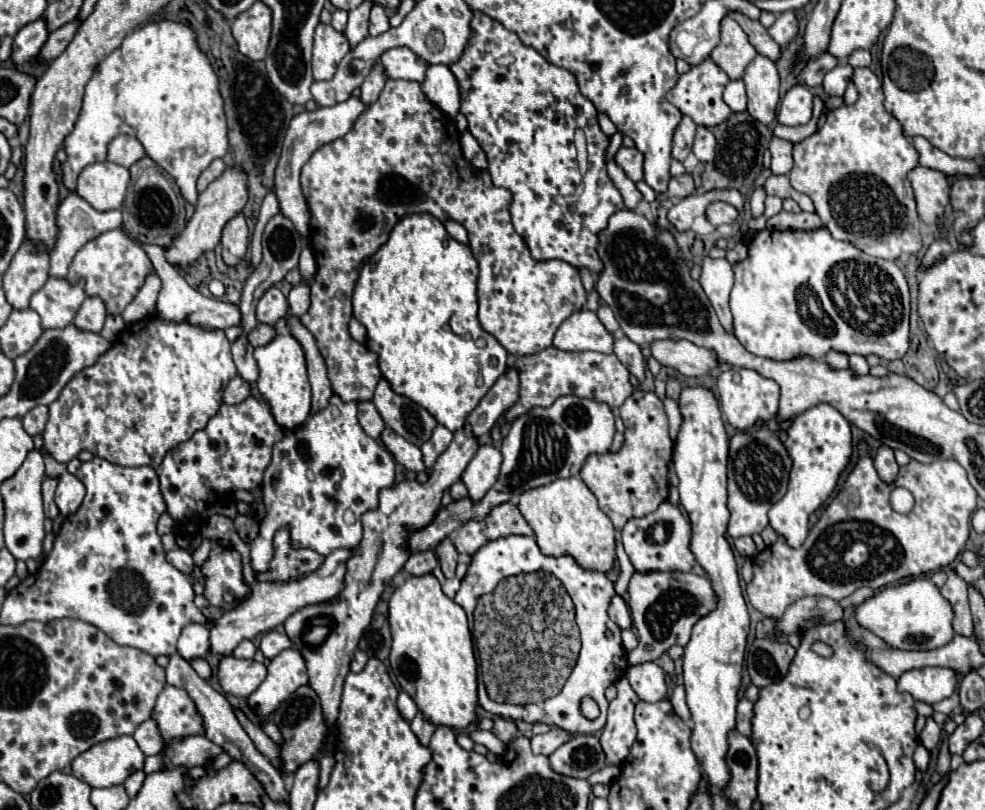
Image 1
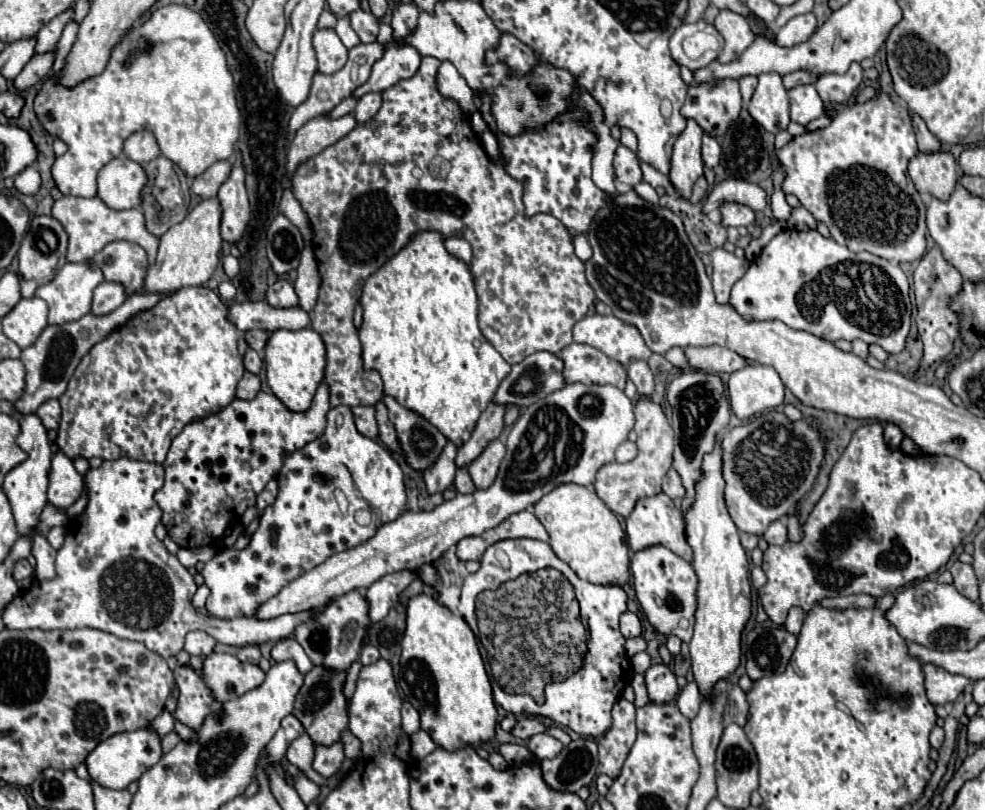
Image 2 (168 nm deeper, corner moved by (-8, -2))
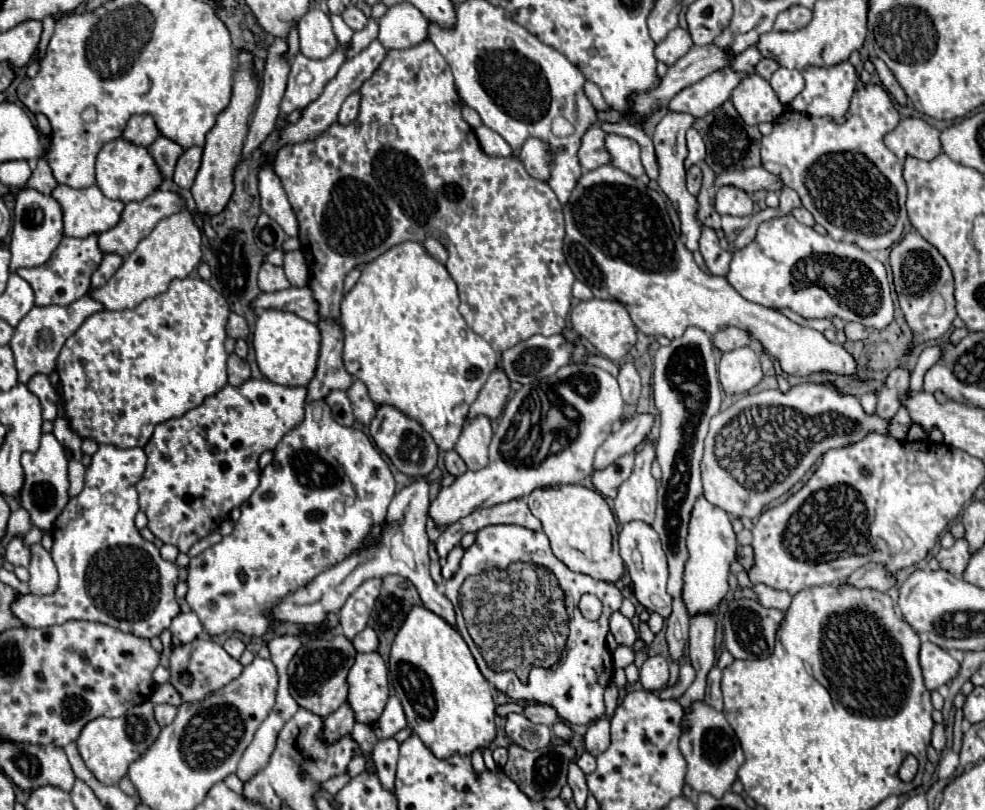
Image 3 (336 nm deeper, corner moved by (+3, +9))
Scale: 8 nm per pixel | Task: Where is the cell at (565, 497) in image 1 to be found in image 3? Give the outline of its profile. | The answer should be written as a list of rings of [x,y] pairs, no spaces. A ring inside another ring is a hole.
[[[581,484],[537,488],[529,494],[527,504],[529,510],[541,520],[553,554],[569,570],[605,582],[617,582],[623,576],[623,560],[619,556],[619,550],[613,550],[611,526],[615,524],[615,518],[609,504],[597,490],[585,488]]]

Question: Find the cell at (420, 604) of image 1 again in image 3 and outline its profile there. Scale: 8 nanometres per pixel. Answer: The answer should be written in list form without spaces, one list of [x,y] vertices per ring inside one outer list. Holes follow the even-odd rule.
[[[423,604],[411,608],[393,640],[389,674],[403,704],[407,724],[437,758],[471,754],[475,748],[487,748],[493,742],[495,702],[489,682],[479,672],[457,628]]]

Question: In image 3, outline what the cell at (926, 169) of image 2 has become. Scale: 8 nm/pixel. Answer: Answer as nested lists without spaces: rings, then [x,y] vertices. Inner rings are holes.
[[[903,118],[901,124],[885,136],[885,146],[897,158],[921,158],[935,160],[941,154],[939,132],[919,118]]]

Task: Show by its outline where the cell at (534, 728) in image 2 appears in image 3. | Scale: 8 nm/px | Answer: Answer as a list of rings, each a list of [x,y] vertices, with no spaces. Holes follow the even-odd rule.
[[[527,704],[523,710],[523,716],[527,716],[535,724],[545,724],[545,726],[553,726],[555,722],[561,720],[557,712],[545,704]]]

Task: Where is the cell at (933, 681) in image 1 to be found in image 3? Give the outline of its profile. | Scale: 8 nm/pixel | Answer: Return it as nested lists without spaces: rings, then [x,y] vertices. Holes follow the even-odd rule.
[[[931,642],[921,644],[919,660],[921,660],[921,670],[923,670],[927,690],[941,688],[949,680],[953,680],[959,672],[959,662],[947,650]]]

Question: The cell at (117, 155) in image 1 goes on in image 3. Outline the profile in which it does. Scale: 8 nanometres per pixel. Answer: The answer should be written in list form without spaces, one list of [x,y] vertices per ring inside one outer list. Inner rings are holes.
[[[147,114],[131,116],[131,120],[127,122],[127,126],[123,130],[123,138],[137,146],[149,146],[157,136],[159,136],[159,130],[157,130],[153,118]]]

